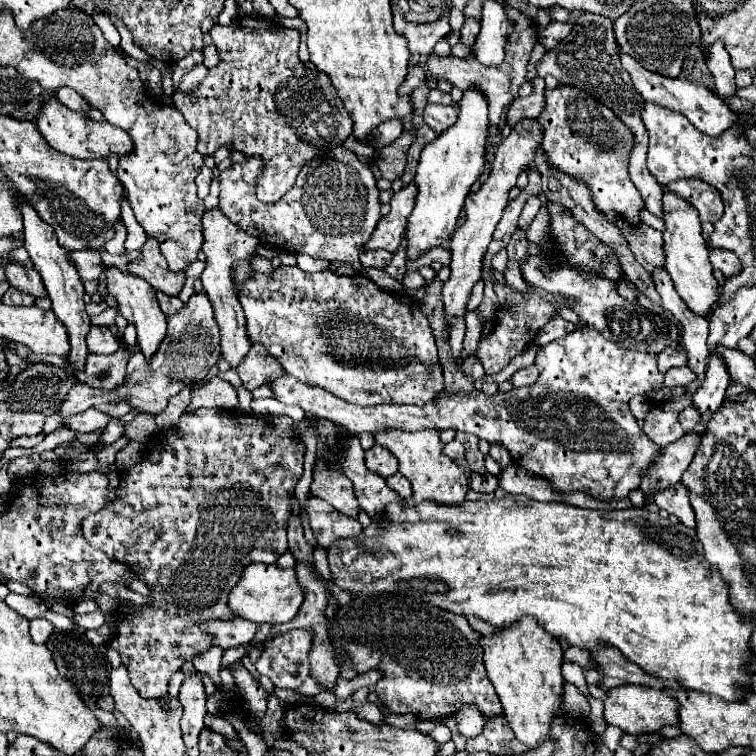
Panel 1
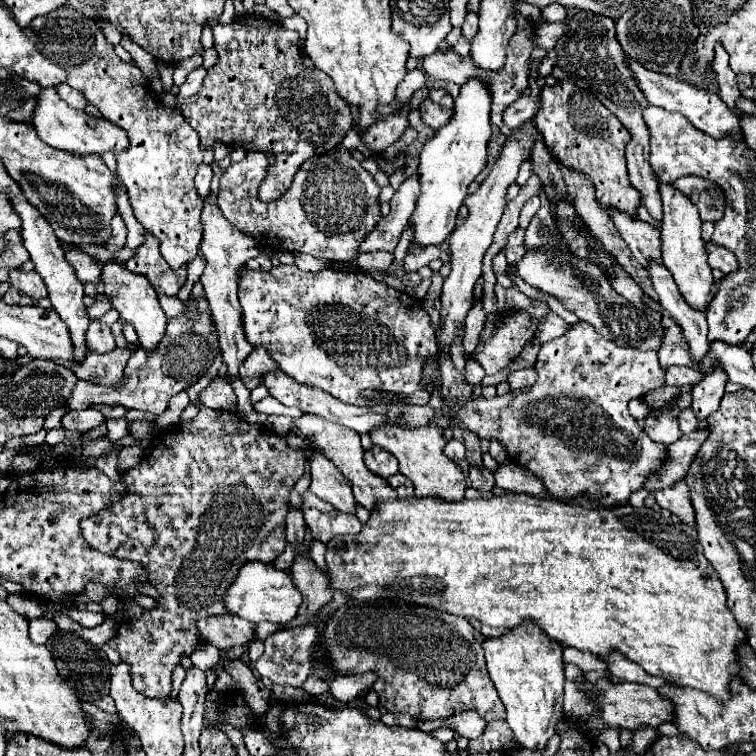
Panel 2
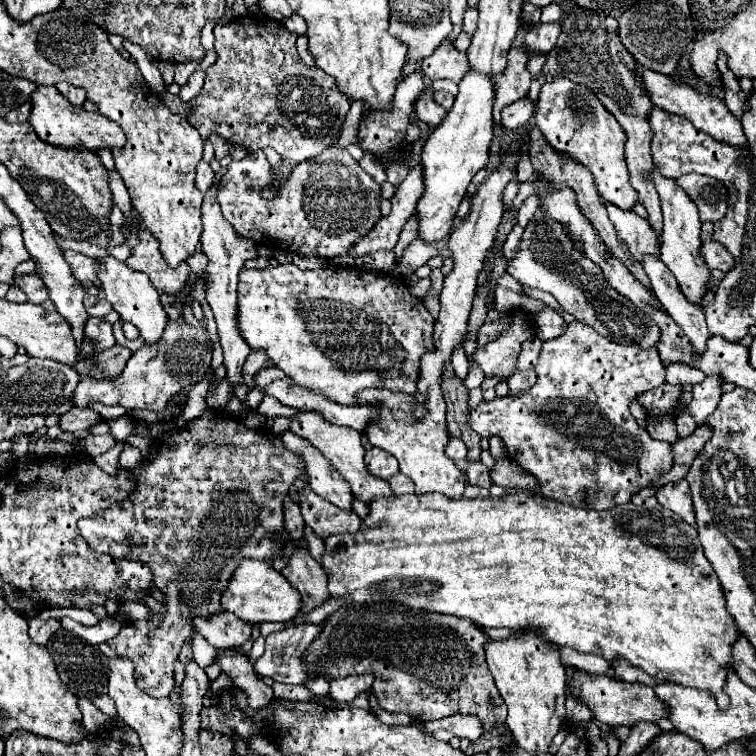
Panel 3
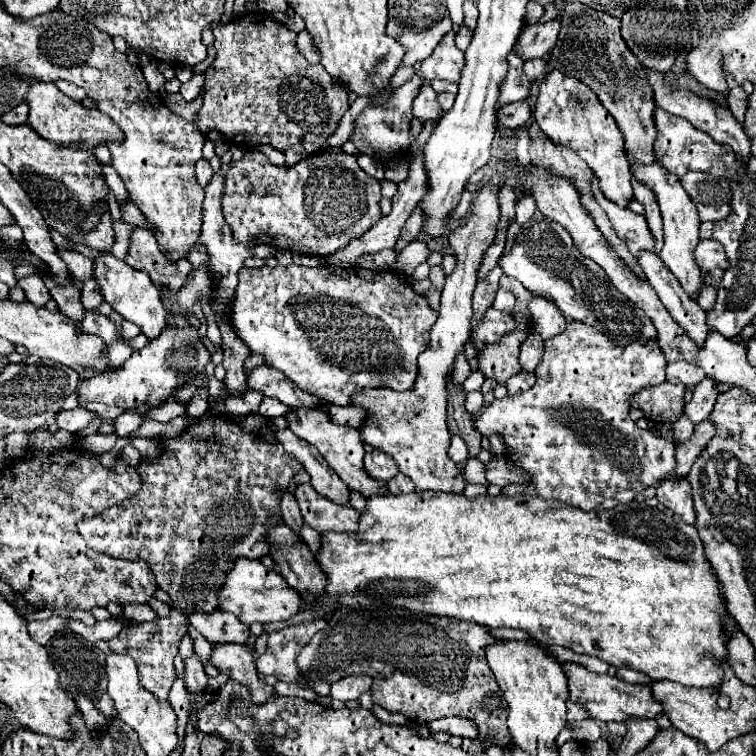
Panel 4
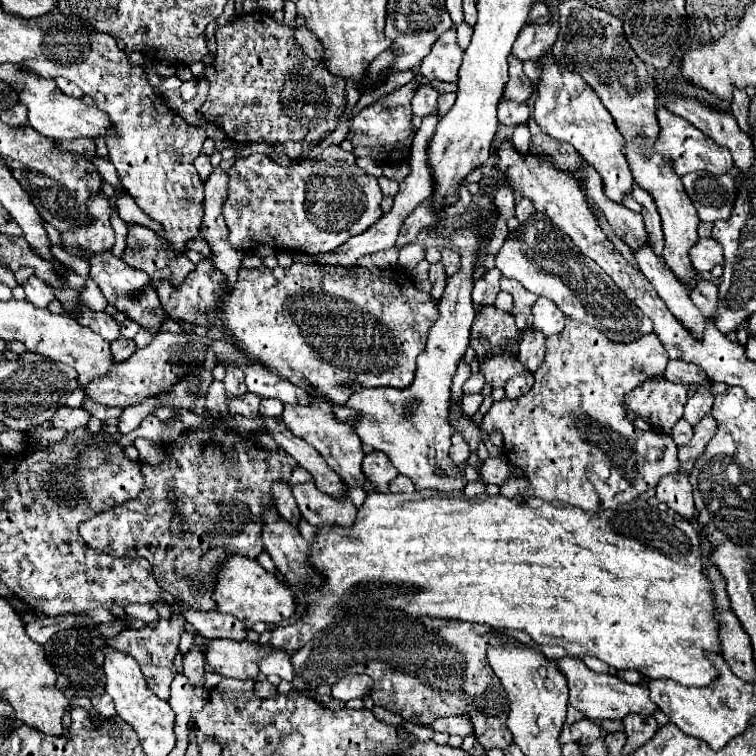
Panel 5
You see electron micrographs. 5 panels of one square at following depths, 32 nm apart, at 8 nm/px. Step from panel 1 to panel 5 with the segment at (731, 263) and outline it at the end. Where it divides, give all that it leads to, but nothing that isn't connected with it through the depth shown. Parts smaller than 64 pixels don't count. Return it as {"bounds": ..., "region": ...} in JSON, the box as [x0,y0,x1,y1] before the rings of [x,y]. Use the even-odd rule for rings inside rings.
{"bounds":[690,238,722,272],"region":[[[698,238],[694,248],[690,248],[690,260],[696,272],[710,272],[716,264],[722,264],[720,244],[712,238]]]}

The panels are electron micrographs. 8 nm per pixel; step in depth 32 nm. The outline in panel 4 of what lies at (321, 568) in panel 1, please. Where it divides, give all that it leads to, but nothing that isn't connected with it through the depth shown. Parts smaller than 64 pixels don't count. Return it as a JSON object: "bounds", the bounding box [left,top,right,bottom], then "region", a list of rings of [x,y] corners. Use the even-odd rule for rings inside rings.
{"bounds":[300,524,320,552],"region":[[[304,524],[304,526],[300,528],[300,536],[302,536],[302,540],[304,540],[306,544],[310,544],[310,550],[312,550],[312,552],[318,550],[318,546],[320,546],[320,534],[314,532],[314,528],[310,528],[308,524]]]}

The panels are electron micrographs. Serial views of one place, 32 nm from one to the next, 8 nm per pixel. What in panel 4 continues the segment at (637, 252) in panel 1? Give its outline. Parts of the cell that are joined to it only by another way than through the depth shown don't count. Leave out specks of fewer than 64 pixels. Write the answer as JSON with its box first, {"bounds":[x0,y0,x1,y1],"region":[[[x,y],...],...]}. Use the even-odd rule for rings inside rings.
{"bounds":[590,174,654,256],"region":[[[594,174],[590,180],[590,188],[592,188],[592,196],[596,198],[596,202],[608,214],[608,220],[612,222],[618,238],[622,238],[626,246],[630,248],[632,256],[636,256],[636,252],[642,252],[642,250],[654,250],[654,240],[652,240],[652,234],[648,232],[648,226],[642,214],[636,214],[630,208],[622,208],[606,200],[604,194],[600,194],[600,184]]]}

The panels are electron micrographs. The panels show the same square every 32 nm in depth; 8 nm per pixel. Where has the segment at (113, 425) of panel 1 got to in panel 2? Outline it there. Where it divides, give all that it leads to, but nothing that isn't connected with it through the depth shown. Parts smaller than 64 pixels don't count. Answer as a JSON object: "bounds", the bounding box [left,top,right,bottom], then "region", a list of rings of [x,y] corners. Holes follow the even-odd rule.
{"bounds":[108,418,130,442],"region":[[[110,418],[108,420],[108,438],[112,440],[112,442],[118,442],[118,440],[122,440],[124,436],[128,436],[130,434],[130,422],[128,420],[114,420],[114,418]]]}

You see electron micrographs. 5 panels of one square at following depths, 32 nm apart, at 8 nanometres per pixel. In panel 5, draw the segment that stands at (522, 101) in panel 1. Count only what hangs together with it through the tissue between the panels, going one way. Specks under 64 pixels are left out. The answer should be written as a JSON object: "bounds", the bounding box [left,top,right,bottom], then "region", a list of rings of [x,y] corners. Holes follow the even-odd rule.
{"bounds":[498,100,530,124],"region":[[[504,100],[504,104],[498,106],[498,120],[502,124],[522,124],[528,120],[528,114],[530,114],[530,108],[528,104],[516,104],[512,100]]]}

